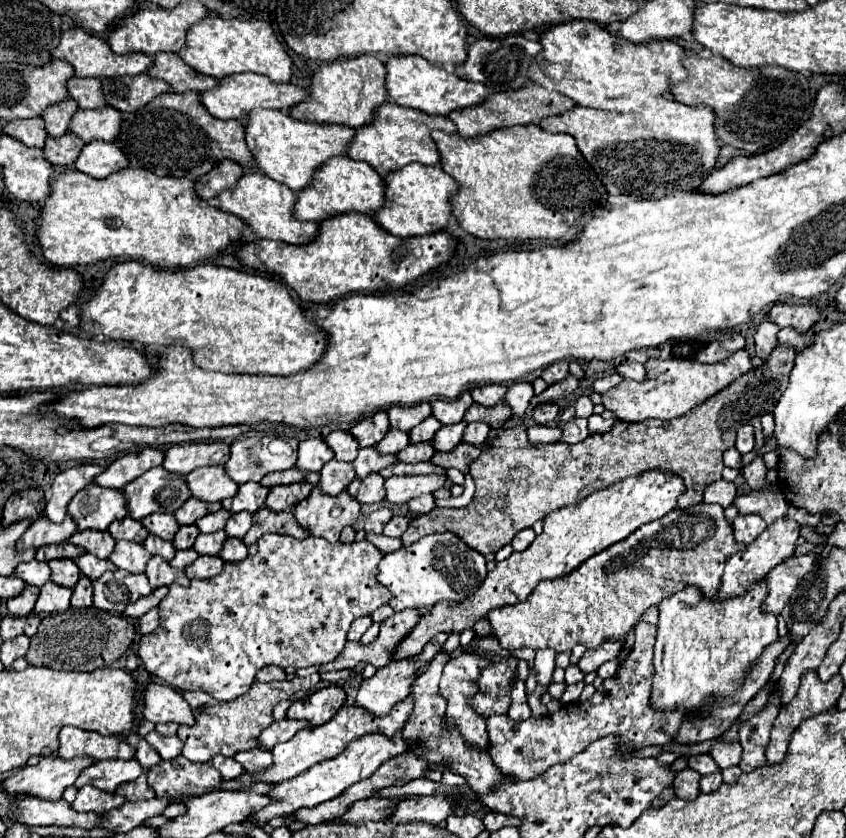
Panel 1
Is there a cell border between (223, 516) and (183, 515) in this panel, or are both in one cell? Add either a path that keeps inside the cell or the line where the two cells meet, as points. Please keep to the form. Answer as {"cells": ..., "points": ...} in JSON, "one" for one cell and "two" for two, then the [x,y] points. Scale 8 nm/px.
{"cells":"two","points":[[196,524],[198,522],[198,519],[201,519],[202,517],[209,515],[210,513],[215,513],[216,511],[219,511],[222,508]]}

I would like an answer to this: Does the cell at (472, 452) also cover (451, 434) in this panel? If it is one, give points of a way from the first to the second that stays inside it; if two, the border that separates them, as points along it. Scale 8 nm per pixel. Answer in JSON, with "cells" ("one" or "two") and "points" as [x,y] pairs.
{"cells":"two","points":[[437,452],[448,453],[448,451],[452,451],[454,447],[457,447],[462,442]]}

